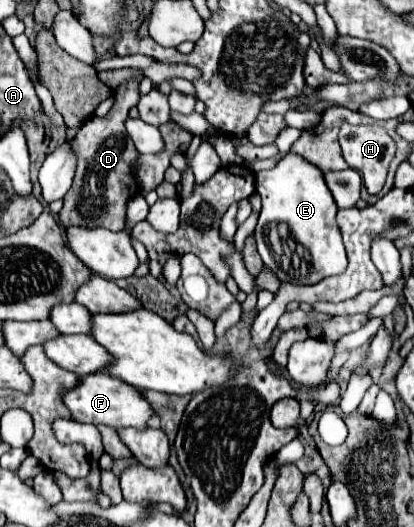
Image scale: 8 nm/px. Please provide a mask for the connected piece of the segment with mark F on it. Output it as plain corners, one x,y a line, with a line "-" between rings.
90,374
80,380
76,388
70,392
64,392
62,396
64,404
72,412
74,420
86,422
86,424
104,424
114,430
118,428
148,428
148,420
156,414
154,408
146,402
144,394
138,388
132,388
130,384
122,382
120,378
112,378
110,374

